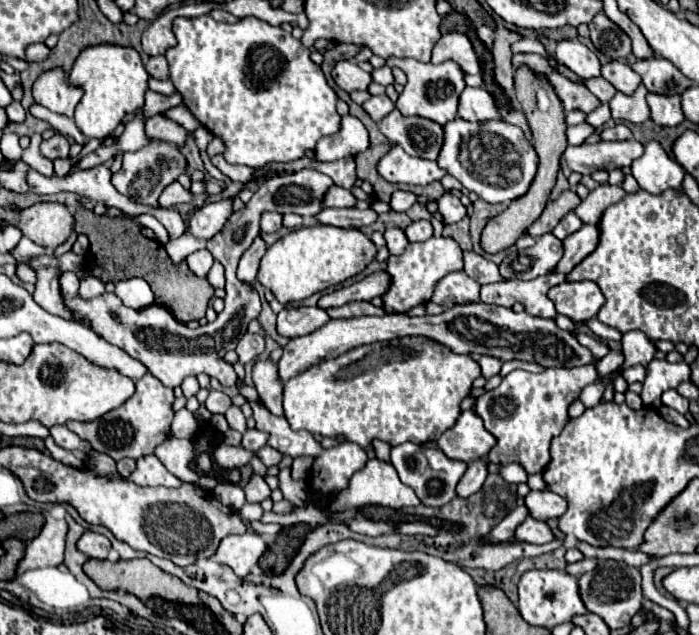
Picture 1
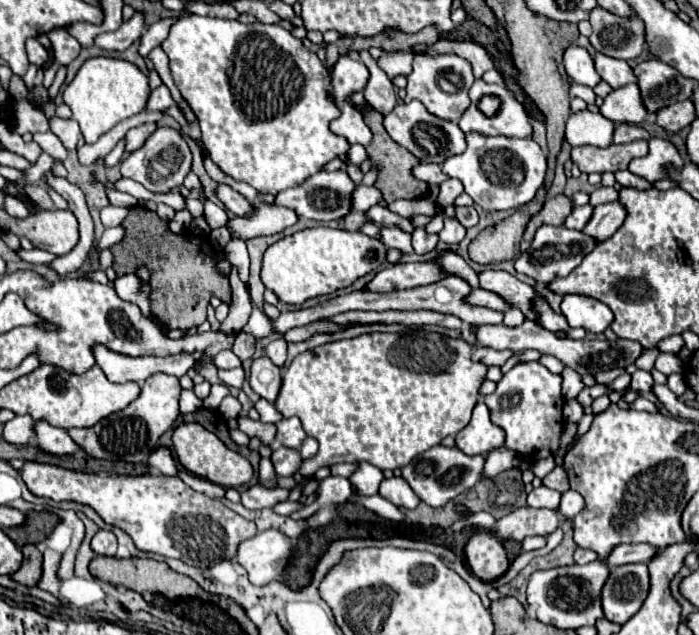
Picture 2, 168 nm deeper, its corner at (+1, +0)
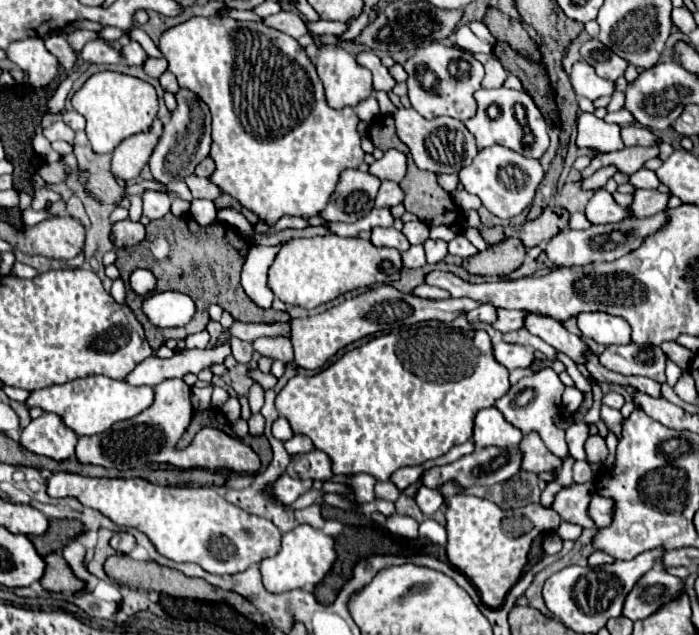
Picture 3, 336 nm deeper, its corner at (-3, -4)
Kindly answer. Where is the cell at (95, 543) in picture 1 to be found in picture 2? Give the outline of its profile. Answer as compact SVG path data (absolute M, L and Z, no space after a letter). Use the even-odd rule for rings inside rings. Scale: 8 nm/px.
M98 530L94 534L90 546L100 556L114 556L116 554L116 536L108 530Z

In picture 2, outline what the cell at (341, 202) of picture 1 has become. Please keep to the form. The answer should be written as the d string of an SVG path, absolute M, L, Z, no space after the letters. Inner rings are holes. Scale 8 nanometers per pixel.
M360 184L358 188L352 190L352 210L360 210L360 212L366 212L370 206L378 204L382 200L382 194L380 190L376 190L374 186L364 186Z

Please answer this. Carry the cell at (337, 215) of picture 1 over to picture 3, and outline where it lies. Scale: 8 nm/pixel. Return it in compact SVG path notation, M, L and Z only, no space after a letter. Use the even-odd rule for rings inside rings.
M414 220L414 222L406 222L404 224L404 236L408 238L410 244L424 244L428 240L428 224Z

